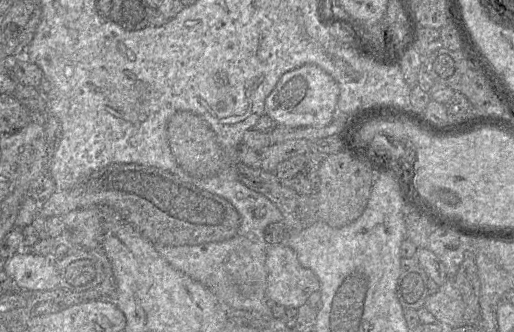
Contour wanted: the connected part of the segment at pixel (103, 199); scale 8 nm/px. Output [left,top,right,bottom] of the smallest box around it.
[39,163,240,246]

